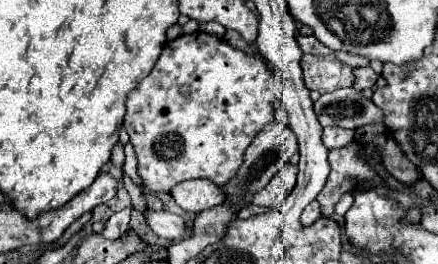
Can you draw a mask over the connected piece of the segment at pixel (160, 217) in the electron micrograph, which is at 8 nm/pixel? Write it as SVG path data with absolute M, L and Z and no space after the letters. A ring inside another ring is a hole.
M145 209L143 215L145 215L147 225L163 239L175 241L175 239L183 239L187 235L187 229L179 215L173 215L167 211L151 211L151 209Z

